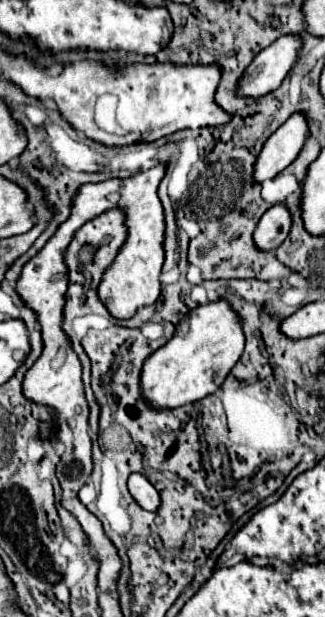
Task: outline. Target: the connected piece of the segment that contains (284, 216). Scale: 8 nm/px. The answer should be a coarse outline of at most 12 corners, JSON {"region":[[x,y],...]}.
{"region":[[274,205],[254,233],[256,247],[274,251],[290,231],[290,211]]}

